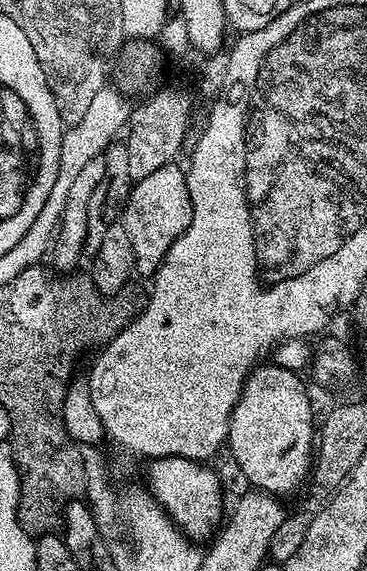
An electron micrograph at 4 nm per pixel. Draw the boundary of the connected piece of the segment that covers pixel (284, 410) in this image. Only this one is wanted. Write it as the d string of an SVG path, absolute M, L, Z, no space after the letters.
M276 364L258 365L245 380L239 400L229 418L227 450L233 453L239 469L245 473L247 481L263 492L279 496L289 494L297 486L301 477L306 477L315 454L315 424L313 428L313 406L309 394L301 383L302 375L296 370L288 370Z

